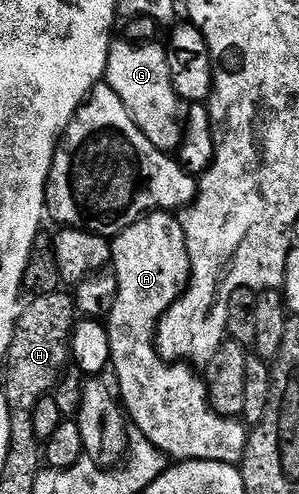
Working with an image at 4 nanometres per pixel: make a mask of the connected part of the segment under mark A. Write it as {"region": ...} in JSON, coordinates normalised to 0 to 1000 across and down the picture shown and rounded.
{"region":[[[512,427],[452,447],[452,455],[411,464],[411,472],[375,478],[371,498],[371,549],[391,557],[395,589],[381,621],[358,640],[358,660],[378,725],[371,751],[375,757],[391,757],[385,783],[421,842],[465,879],[492,885],[502,901],[552,921],[555,931],[609,937],[732,933],[803,939],[833,891],[833,872],[806,858],[809,850],[763,848],[719,836],[719,828],[699,816],[682,765],[629,733],[569,731],[525,713],[525,660],[535,658],[559,626],[572,626],[572,617],[605,603],[605,595],[632,579],[625,480],[612,472],[602,441],[562,427]]]}

